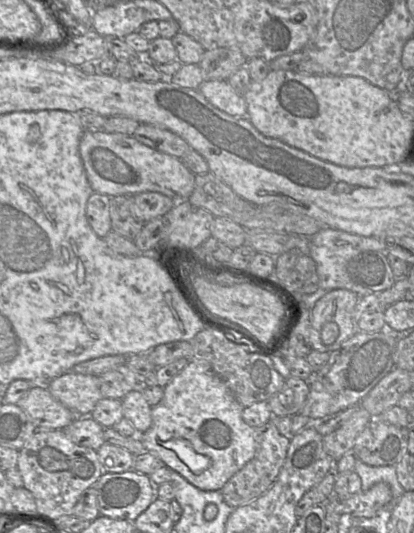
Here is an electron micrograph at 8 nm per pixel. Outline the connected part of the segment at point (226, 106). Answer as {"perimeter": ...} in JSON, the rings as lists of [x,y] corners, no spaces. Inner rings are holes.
{"perimeter":[[[205,80],[199,91],[216,108],[231,116],[247,115],[247,103],[226,80]]]}

